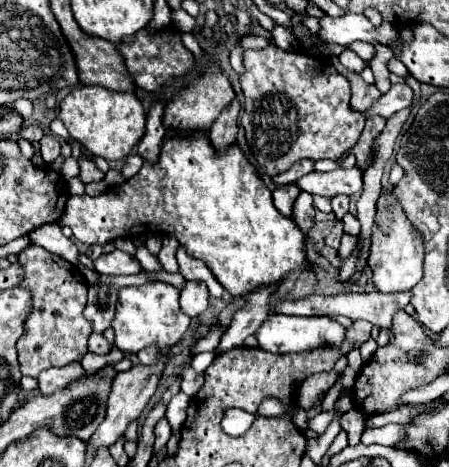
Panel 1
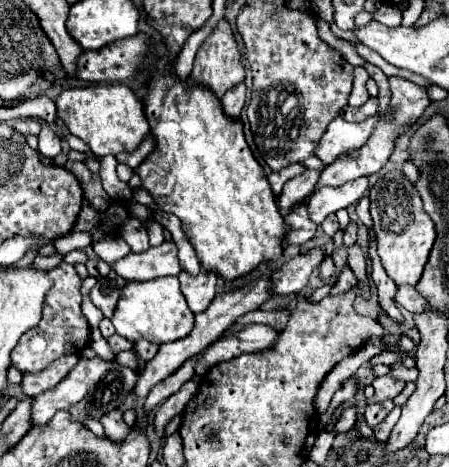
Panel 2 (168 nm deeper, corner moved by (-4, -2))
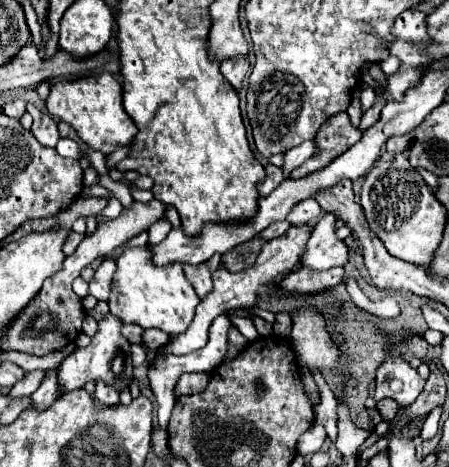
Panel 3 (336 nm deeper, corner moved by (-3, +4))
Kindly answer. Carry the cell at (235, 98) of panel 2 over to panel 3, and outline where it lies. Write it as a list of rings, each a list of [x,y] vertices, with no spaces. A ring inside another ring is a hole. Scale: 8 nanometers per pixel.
[[[244,56],[226,58],[226,60],[220,62],[220,72],[222,72],[222,76],[224,76],[236,90],[242,88],[242,80],[246,78],[248,68],[250,68],[250,62],[248,62],[248,58],[244,58]]]

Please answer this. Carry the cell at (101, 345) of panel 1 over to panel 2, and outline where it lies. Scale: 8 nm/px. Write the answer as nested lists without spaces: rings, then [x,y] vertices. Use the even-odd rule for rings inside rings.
[[[113,334],[111,338],[107,338],[107,342],[109,342],[109,346],[111,346],[111,350],[113,350],[115,354],[121,352],[121,350],[131,350],[131,348],[133,348],[133,344],[129,344],[129,340],[125,340],[125,338],[117,336],[117,334]]]

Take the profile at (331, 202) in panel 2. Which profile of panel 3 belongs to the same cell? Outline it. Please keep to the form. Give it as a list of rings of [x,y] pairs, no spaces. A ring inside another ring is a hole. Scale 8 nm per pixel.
[[[306,198],[304,202],[296,204],[296,206],[290,210],[290,214],[288,214],[286,222],[290,222],[292,226],[310,224],[312,220],[316,220],[316,218],[320,216],[320,212],[322,212],[322,210],[320,210],[320,206],[316,206],[314,198]]]

